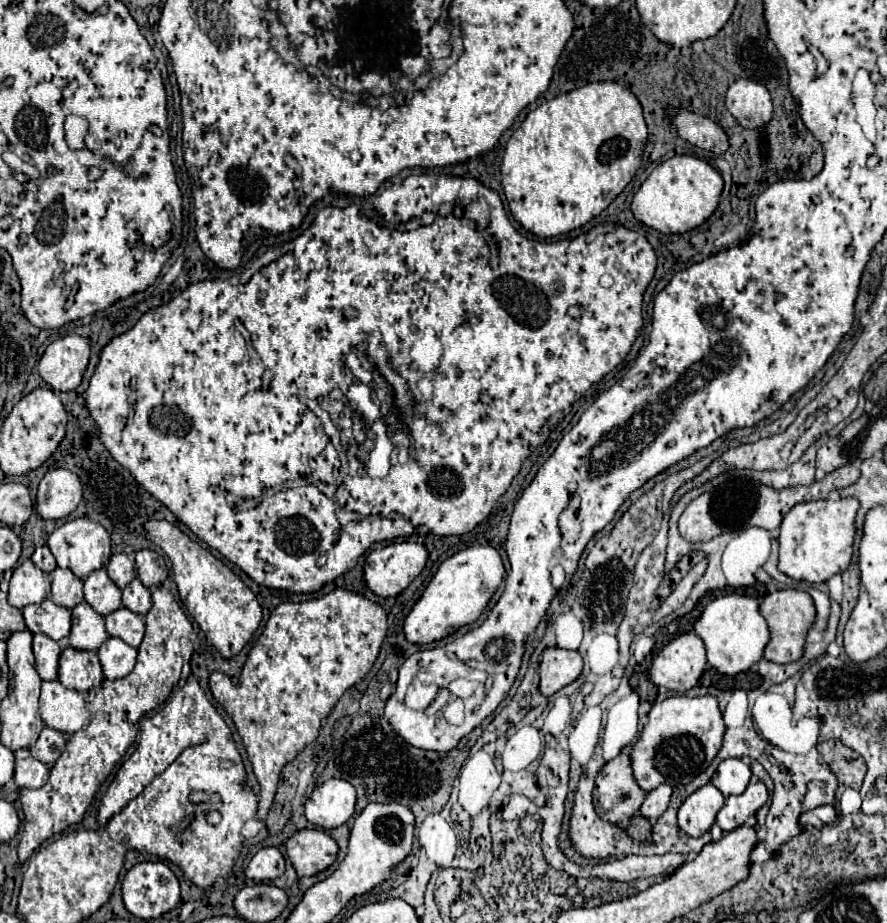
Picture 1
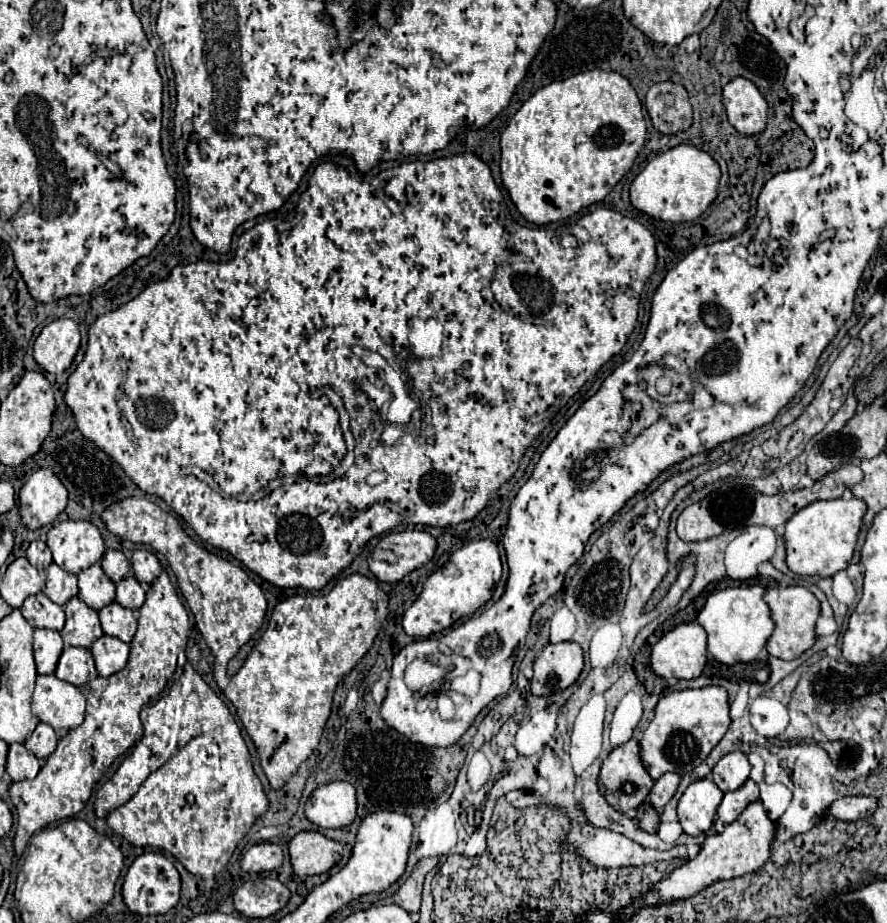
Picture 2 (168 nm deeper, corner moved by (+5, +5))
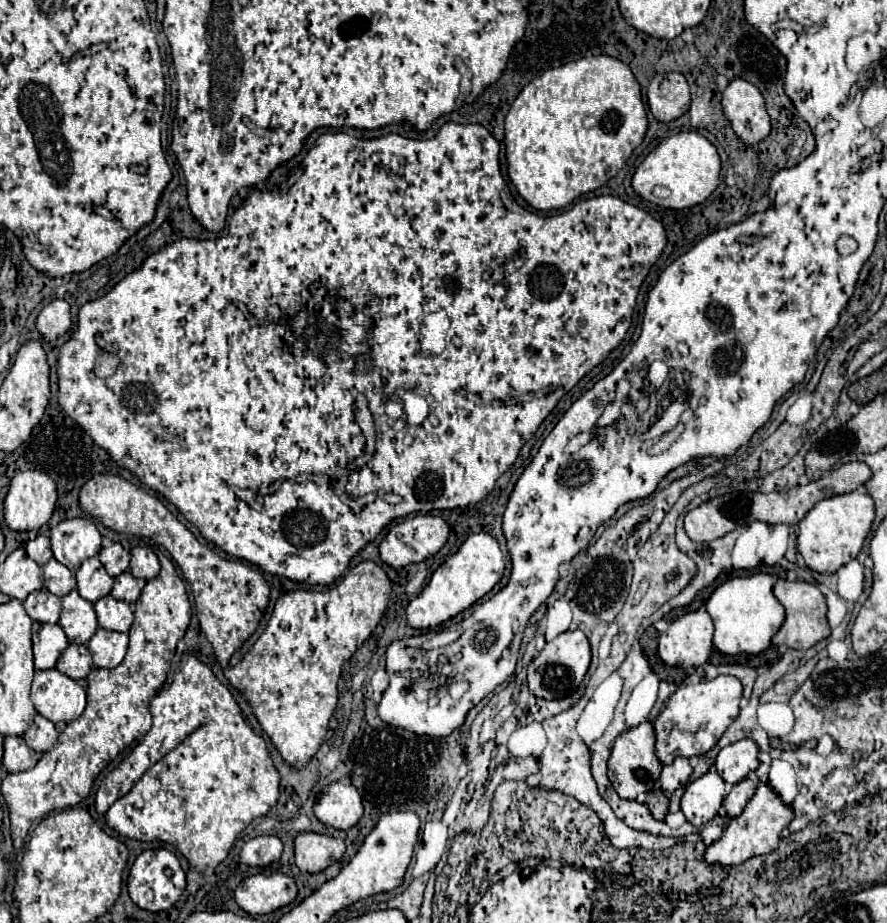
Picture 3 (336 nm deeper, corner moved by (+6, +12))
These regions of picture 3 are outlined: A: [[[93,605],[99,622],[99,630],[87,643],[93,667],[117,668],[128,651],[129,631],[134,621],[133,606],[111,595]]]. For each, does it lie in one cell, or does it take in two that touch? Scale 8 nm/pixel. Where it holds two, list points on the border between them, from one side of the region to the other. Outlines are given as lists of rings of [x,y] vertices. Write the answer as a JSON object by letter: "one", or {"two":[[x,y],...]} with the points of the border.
{"A":{"two":[[99,628],[103,627],[113,631],[128,633]]}}

